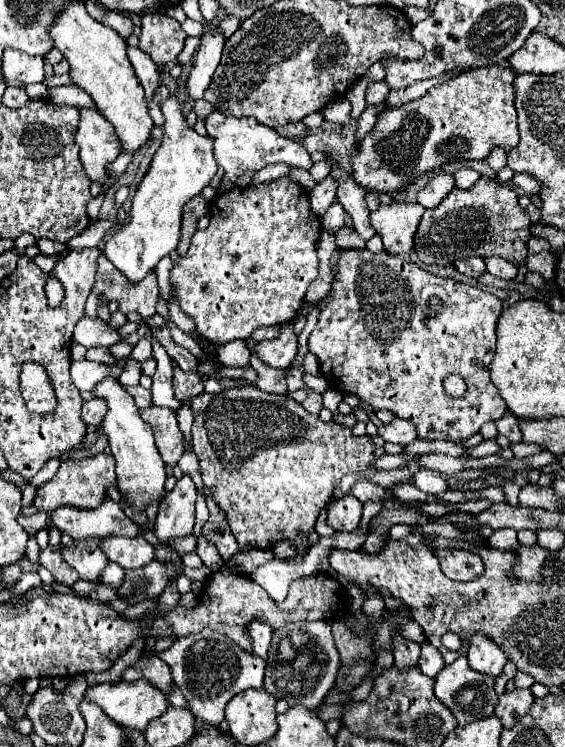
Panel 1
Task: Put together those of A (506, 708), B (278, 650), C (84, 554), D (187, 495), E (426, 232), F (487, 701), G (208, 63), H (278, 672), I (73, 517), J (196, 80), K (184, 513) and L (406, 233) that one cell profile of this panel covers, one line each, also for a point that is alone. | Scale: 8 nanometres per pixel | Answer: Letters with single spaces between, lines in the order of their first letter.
A
B H
C
D K
E
F
G J
I
L

